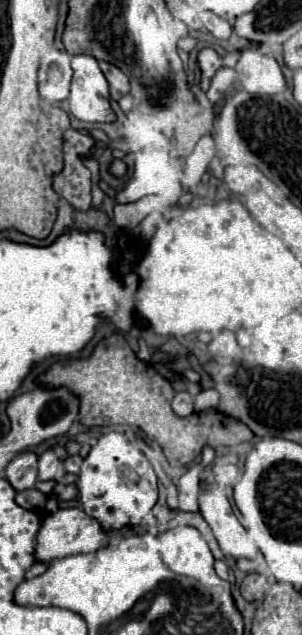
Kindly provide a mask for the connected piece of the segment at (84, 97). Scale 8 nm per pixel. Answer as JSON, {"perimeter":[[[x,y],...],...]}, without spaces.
{"perimeter":[[[76,55],[72,57],[72,69],[70,113],[88,123],[114,123],[116,113],[110,107],[110,87],[98,61],[90,55]]]}

